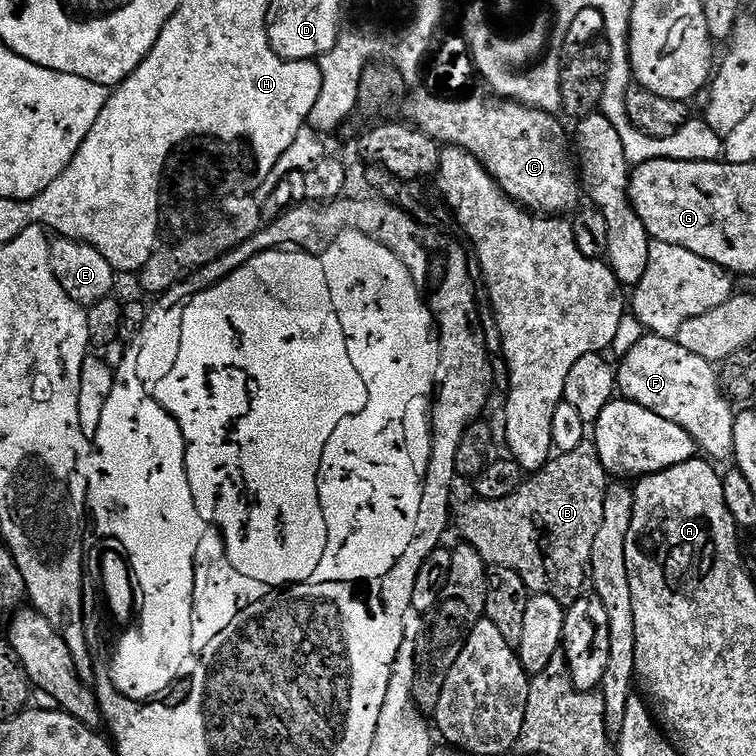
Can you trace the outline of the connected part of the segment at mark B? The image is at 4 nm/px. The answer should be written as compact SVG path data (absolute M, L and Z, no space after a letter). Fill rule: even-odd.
M579 450L572 453L560 454L555 458L549 460L548 464L540 469L539 472L535 473L531 478L525 479L523 485L519 491L513 493L512 496L508 496L505 500L483 500L483 499L473 499L473 504L468 504L460 512L460 517L455 517L454 524L460 527L460 537L459 539L463 543L469 544L481 555L484 559L486 565L491 566L493 569L498 568L509 568L517 572L522 578L522 582L526 582L529 593L532 594L542 594L542 595L552 595L554 598L563 602L572 602L577 598L583 597L584 592L589 585L592 584L592 559L594 558L594 540L598 538L598 532L600 527L604 522L604 511L606 510L606 500L608 498L608 493L604 491L604 477L608 474L605 469L600 472L600 467L603 466L599 457L595 451L589 450ZM540 512L544 512L544 560L540 560L540 552L536 552L536 538L537 538L537 525L540 524Z

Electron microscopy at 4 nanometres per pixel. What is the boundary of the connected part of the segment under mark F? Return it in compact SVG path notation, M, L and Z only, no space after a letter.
M644 334L644 337L629 350L628 357L621 364L618 364L616 383L619 395L623 399L632 400L638 406L658 414L659 417L682 426L687 434L693 436L704 452L709 452L709 454L707 453L709 457L731 457L734 452L732 443L734 442L737 413L732 412L731 406L724 401L726 392L722 387L722 376L720 380L716 368L717 365L713 361L698 358L698 354L690 354L690 350L686 350L686 346L682 346L679 339L667 340L661 336Z

